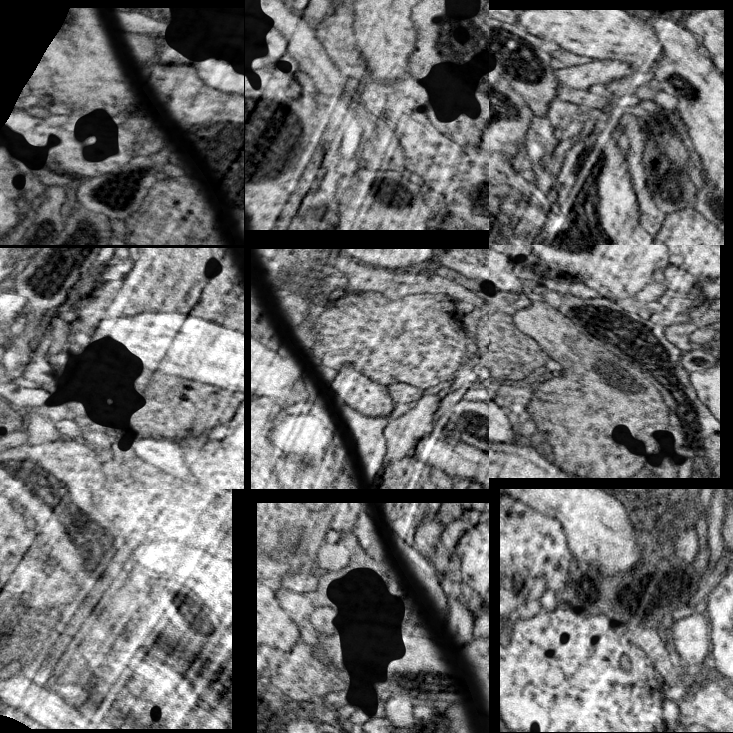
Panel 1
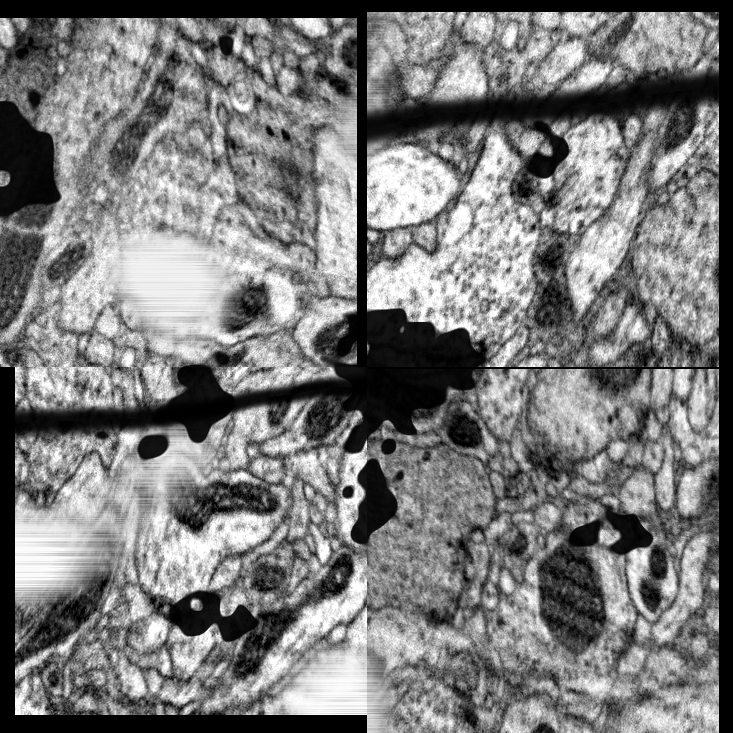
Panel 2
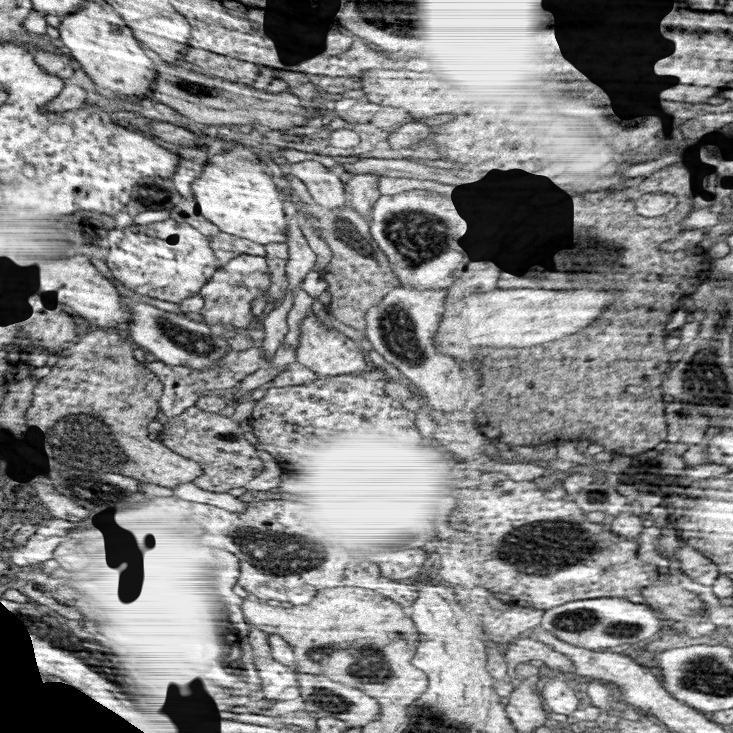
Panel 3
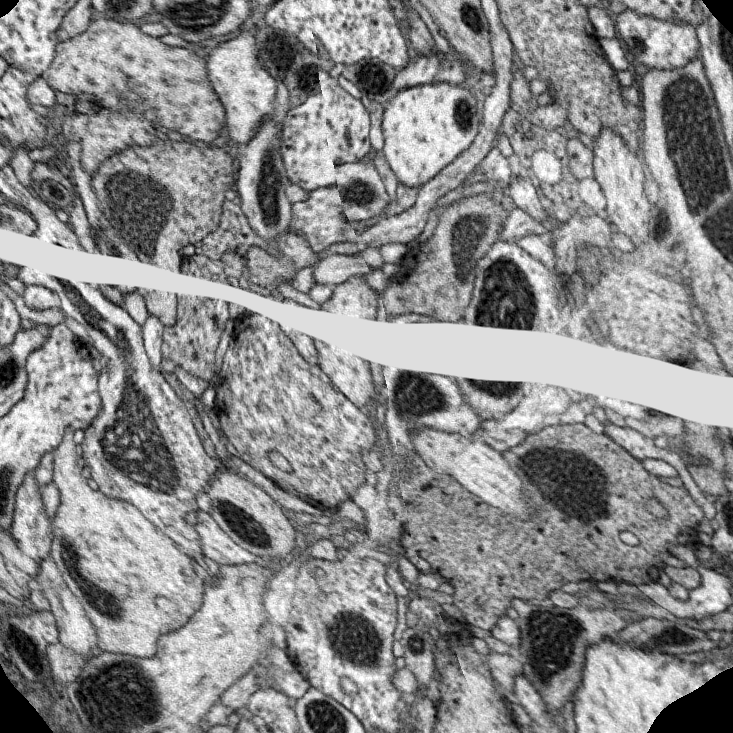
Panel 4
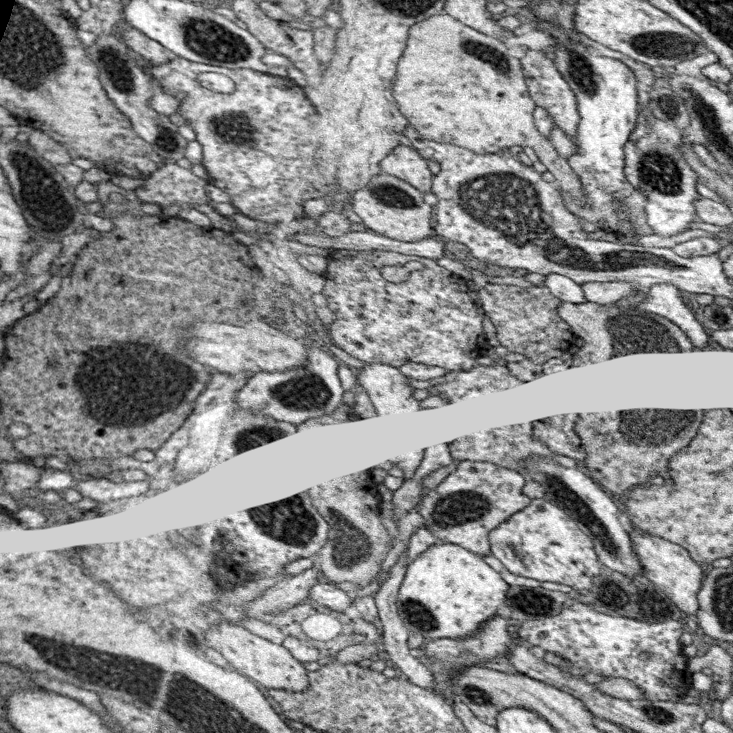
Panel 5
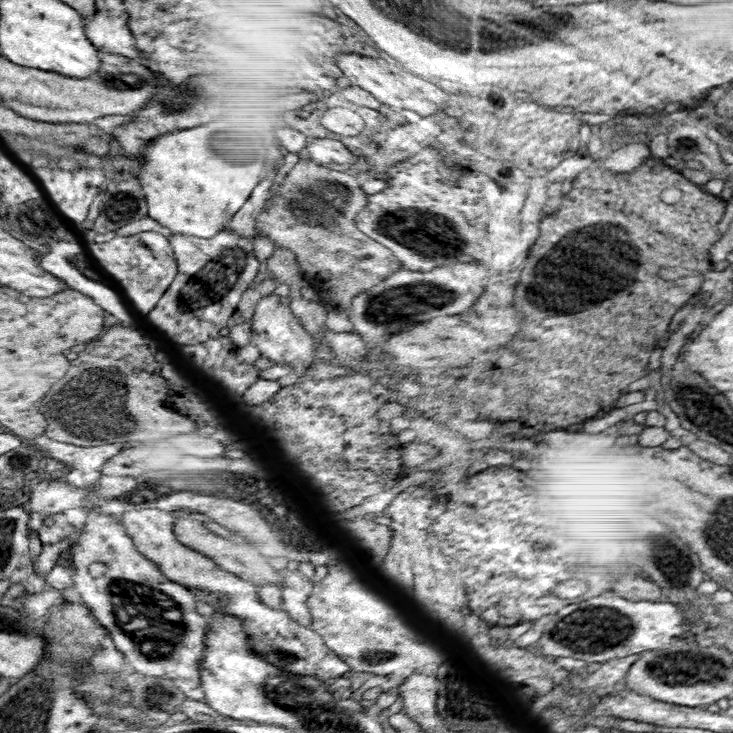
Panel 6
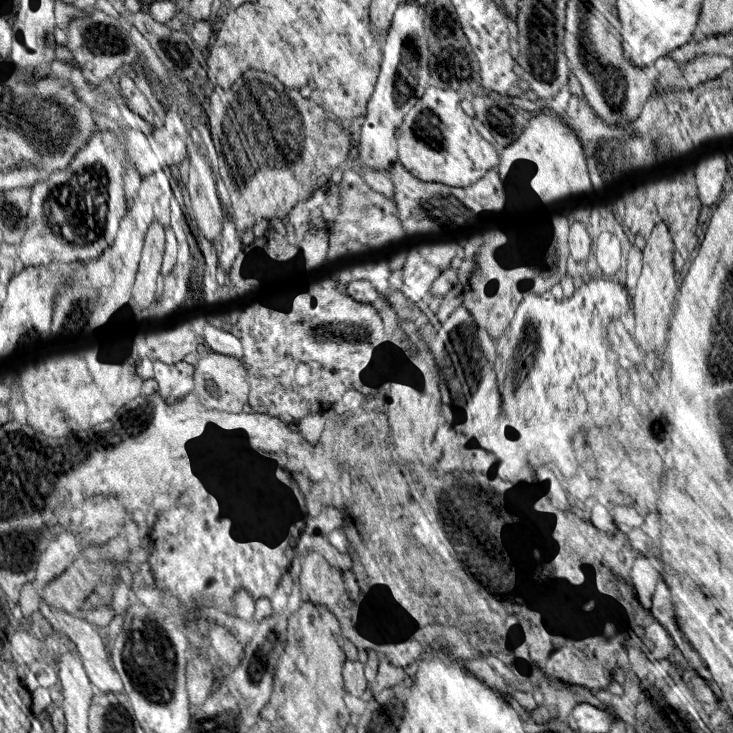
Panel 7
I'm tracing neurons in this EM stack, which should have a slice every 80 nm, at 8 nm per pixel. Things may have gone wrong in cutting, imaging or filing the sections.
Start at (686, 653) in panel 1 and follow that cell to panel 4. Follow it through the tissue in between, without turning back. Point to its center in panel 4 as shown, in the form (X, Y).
(201, 1)

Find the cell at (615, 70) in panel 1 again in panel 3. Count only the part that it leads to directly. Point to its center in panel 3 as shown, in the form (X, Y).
(279, 682)

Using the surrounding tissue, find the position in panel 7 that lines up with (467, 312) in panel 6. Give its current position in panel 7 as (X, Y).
(441, 425)

